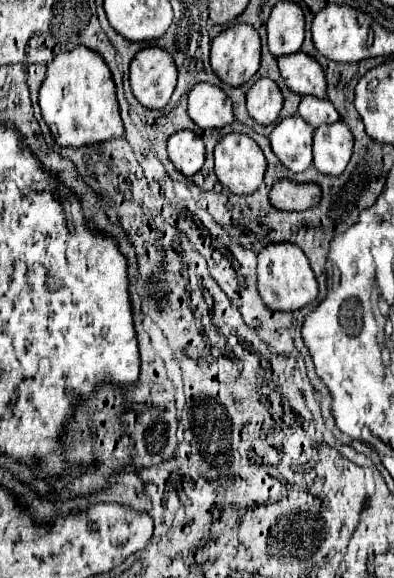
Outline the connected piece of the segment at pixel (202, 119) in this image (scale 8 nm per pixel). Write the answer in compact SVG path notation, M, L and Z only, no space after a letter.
M198 83L188 95L188 115L200 129L220 129L234 123L232 101L210 83Z

